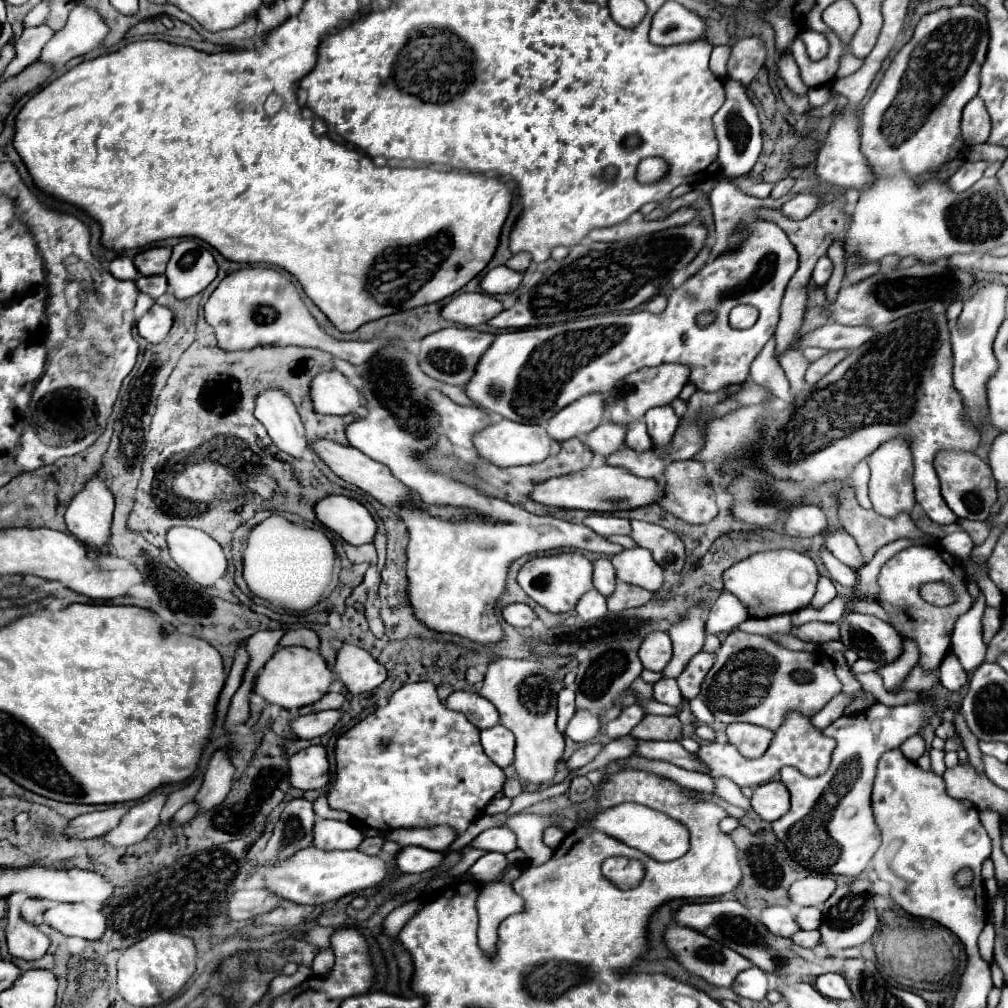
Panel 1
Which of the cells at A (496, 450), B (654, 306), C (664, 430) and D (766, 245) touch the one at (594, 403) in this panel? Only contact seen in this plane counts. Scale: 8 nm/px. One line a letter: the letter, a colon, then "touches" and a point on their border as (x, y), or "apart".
A: touches (547, 433)
B: apart
C: apart
D: touches (571, 403)

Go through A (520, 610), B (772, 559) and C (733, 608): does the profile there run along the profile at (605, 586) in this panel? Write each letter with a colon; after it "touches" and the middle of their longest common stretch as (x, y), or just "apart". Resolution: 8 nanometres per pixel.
A: apart
B: apart
C: apart

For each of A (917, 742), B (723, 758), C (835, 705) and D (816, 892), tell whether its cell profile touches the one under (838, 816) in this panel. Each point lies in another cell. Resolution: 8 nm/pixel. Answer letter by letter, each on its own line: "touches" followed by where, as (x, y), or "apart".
A: touches (907, 739)
B: touches (829, 761)
C: touches (832, 722)
D: touches (820, 875)

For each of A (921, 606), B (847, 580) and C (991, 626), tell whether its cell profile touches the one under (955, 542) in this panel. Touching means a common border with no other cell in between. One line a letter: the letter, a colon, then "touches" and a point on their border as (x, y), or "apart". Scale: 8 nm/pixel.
A: touches (949, 553)
B: apart
C: apart

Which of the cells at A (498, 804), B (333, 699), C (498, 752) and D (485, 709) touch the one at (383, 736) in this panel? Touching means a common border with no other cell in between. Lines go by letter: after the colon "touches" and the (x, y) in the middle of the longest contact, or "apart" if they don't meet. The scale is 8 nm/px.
A: touches (486, 804)
B: apart
C: touches (486, 754)
D: touches (462, 714)

